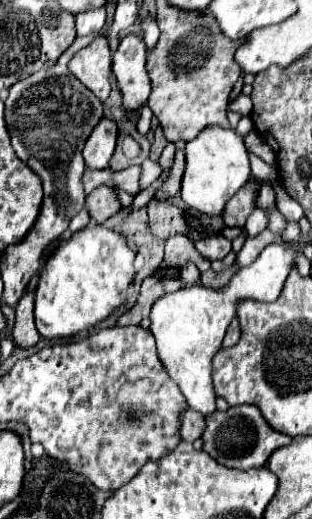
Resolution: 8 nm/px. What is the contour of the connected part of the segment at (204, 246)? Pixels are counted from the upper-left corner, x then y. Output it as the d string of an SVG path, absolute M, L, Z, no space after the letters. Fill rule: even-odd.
M220 234L218 236L206 236L206 238L196 242L196 250L208 260L222 260L232 250L232 242Z

